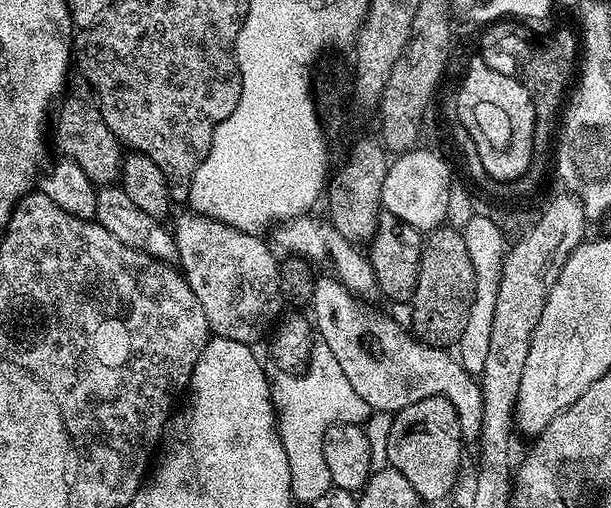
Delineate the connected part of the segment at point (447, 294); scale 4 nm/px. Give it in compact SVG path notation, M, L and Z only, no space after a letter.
M444 226L426 233L417 286L409 301L410 331L434 348L458 345L469 318L470 303L474 300L474 284L473 263L469 260L462 231L458 227Z

